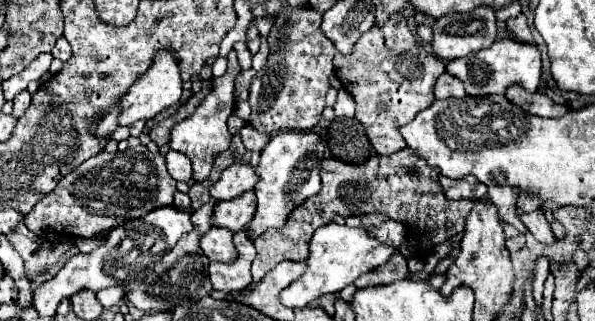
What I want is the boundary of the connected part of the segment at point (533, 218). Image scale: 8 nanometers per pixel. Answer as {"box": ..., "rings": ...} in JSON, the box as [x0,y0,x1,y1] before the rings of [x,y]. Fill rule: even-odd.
{"box":[518,210,556,246],"rings":[[[534,210],[534,212],[528,212],[528,214],[518,212],[518,214],[520,214],[524,226],[532,232],[532,236],[534,236],[538,242],[542,242],[542,244],[546,244],[546,246],[552,246],[552,244],[554,244],[556,238],[554,238],[554,234],[552,234],[552,230],[550,230],[550,222],[546,220],[546,216],[544,216],[542,210]]]}

